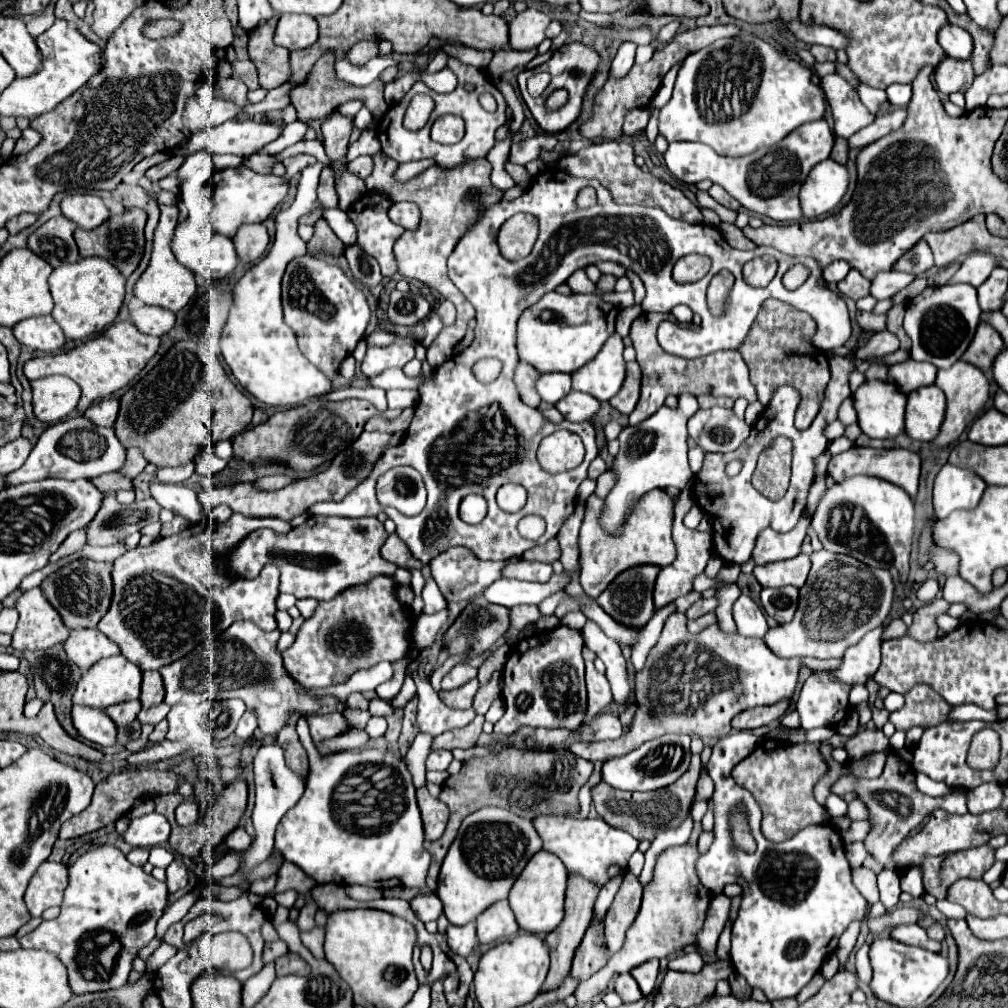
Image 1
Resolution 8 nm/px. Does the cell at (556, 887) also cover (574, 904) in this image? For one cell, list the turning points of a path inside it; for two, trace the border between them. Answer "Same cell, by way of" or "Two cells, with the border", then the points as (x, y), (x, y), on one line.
Two cells, with the border (544, 937), (551, 933), (551, 931), (557, 930), (557, 927), (559, 927), (561, 921), (563, 921), (564, 919), (565, 899), (570, 875)

